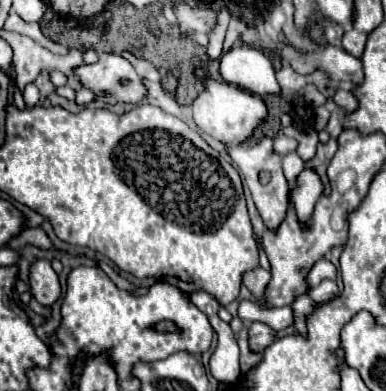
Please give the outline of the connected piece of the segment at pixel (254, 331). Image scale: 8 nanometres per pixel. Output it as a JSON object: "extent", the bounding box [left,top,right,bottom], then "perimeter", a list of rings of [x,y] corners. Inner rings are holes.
{"extent":[249,322,275,352],"perimeter":[[[253,322],[251,328],[249,328],[249,346],[251,350],[255,352],[261,352],[265,350],[275,338],[275,332],[267,326],[267,324],[261,324],[261,322]]]}

